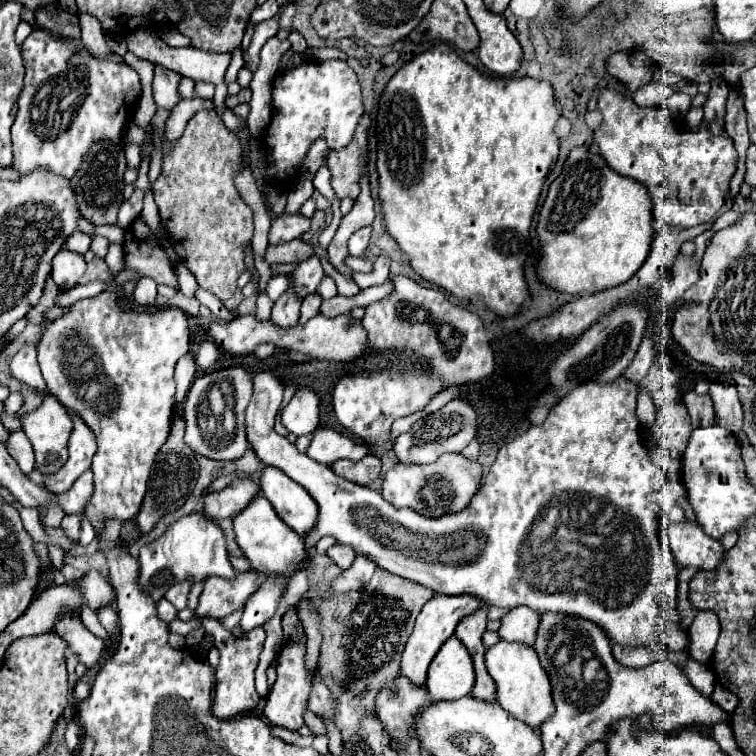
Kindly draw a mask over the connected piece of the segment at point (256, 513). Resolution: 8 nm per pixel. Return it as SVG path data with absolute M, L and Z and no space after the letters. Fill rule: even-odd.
M258 495L244 511L240 511L234 517L234 533L238 547L244 551L246 559L250 561L250 569L260 575L280 577L310 567L304 539L276 515L276 511L262 495Z

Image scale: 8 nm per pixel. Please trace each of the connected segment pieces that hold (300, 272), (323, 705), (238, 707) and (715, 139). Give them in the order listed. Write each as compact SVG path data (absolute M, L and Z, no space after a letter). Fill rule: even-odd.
M312 255L312 257L306 259L304 263L300 263L300 265L294 269L294 273L290 275L292 287L294 287L296 295L300 295L300 299L304 299L306 295L314 293L322 277L324 277L324 271L322 271L320 259L318 259L316 255Z
M316 681L310 693L310 701L308 701L308 709L320 717L332 719L334 717L334 697L328 691L328 687L322 681Z
M174 619L168 629L170 633L178 633L178 635L188 635L190 629L194 629L198 623L204 625L206 633L214 637L214 645L220 651L220 663L216 667L216 689L214 689L214 703L212 703L212 713L220 719L232 719L238 715L244 715L248 711L254 711L260 703L260 695L254 689L254 671L258 665L258 655L262 651L262 643L264 643L264 629L262 627L254 627L250 631L246 631L240 639L236 635L232 635L228 629L224 629L220 625L220 621L216 619L190 619L190 621L180 621Z
M604 89L600 93L598 109L604 115L602 125L594 131L594 141L600 147L600 155L618 175L632 177L642 183L654 201L654 219L658 223L676 225L676 227L694 227L704 221L710 221L714 213L720 211L728 195L730 179L736 173L738 153L730 137L712 135L708 129L700 131L678 131L672 119L666 115L664 107L638 107L630 97L618 95L616 91Z

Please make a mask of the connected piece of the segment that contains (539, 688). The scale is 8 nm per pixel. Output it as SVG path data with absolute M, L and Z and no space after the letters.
M498 641L494 647L486 651L486 667L490 677L496 683L496 701L510 711L512 715L518 715L518 719L524 719L524 723L532 727L540 727L544 721L552 717L554 703L550 693L550 681L546 671L540 667L536 653L528 645L520 643L508 643Z

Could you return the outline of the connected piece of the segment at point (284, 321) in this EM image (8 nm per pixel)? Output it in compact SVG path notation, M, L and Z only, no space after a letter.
M292 289L284 293L272 307L272 323L278 327L294 327L300 317L300 299L294 295Z

